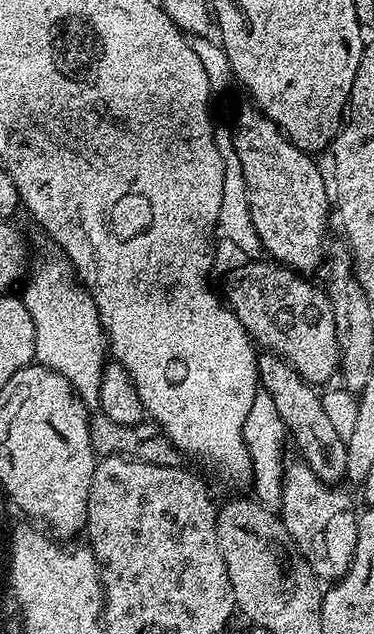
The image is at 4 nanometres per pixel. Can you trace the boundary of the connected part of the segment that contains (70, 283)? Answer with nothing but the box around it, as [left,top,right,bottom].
[23,254,106,409]

